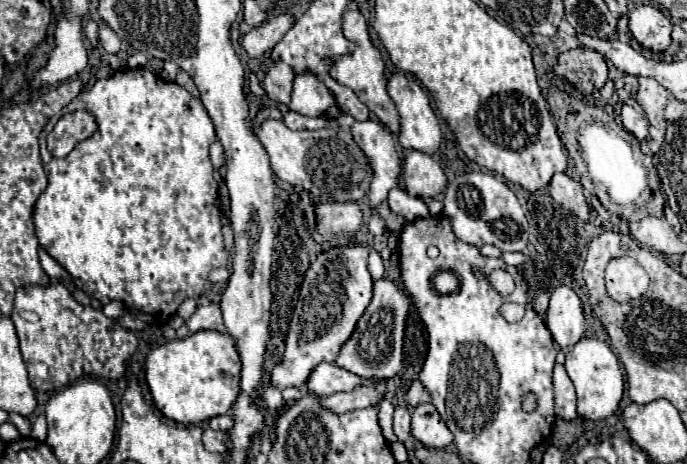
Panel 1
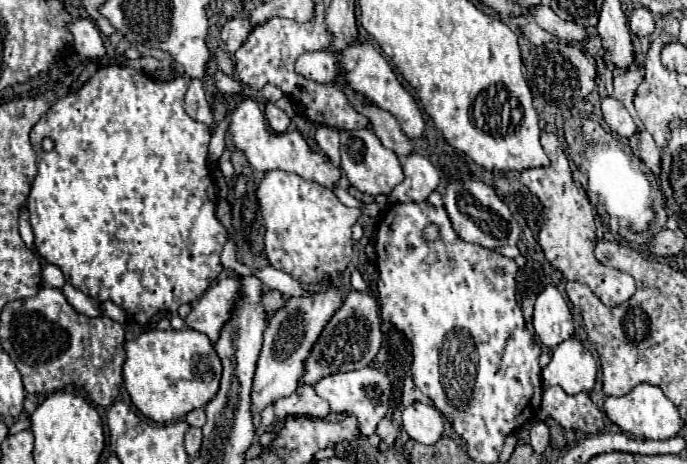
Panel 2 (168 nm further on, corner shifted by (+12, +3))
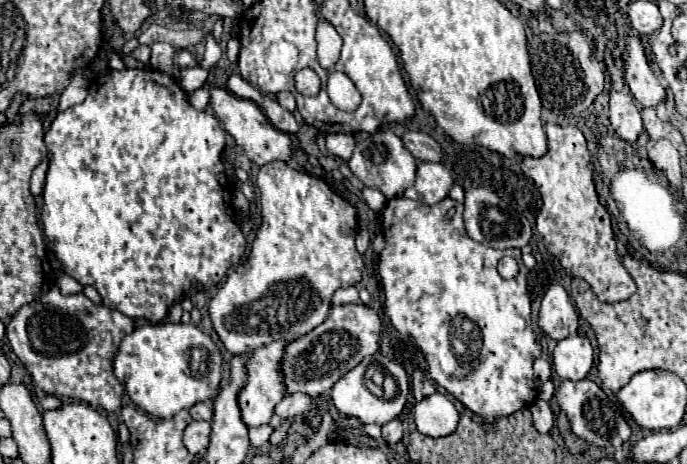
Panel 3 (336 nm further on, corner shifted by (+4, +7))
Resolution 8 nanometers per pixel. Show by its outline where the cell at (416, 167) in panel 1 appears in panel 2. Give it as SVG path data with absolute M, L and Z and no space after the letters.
M410 154L402 160L402 168L404 168L404 182L398 184L392 194L388 196L390 202L424 202L428 200L428 196L438 188L440 184L440 178L438 178L438 170L434 168L434 164L430 160L426 160L424 156L418 156L418 154Z

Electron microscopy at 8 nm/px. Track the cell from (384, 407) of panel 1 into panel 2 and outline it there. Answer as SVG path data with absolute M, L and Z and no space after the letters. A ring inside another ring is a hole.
M370 366L360 368L360 370L352 370L352 372L338 372L338 374L326 376L314 386L314 390L316 390L318 396L322 396L330 402L330 412L356 416L358 430L366 436L376 432L376 424L386 416L386 412L390 408L390 398L392 398L392 384L390 384L388 376L382 370L370 368ZM368 386L378 390L378 394L380 394L378 402L376 402L376 398L368 396Z

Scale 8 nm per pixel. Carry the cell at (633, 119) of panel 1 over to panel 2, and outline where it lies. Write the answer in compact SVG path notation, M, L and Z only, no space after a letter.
M606 96L602 100L602 116L604 116L604 122L610 126L610 130L618 136L630 138L636 132L636 124L634 124L632 116L616 98Z

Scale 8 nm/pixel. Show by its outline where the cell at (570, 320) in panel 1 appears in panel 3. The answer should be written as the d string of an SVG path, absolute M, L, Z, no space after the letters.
M560 284L548 288L542 298L538 326L554 340L574 336L578 330L578 312Z

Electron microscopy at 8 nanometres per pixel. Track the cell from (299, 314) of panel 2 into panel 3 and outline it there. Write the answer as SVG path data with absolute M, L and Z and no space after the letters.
M276 340L252 352L252 364L248 364L248 380L244 384L244 412L242 412L244 424L248 424L248 428L270 422L274 406L286 396L282 362L284 362L284 348L288 344L290 344L288 340Z

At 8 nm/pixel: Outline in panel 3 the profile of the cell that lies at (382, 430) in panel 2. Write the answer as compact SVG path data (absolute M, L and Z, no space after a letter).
M394 418L394 420L390 420L388 424L382 426L382 438L384 438L390 446L398 444L398 442L402 440L402 434L404 434L404 430L402 430L402 422L400 422L398 418Z

